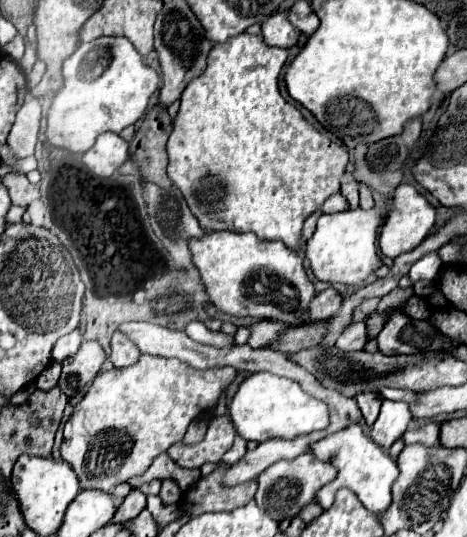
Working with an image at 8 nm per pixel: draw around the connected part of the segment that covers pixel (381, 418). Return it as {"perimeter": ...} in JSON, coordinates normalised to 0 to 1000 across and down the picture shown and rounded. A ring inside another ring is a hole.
{"perimeter":[[[822,743],[814,773],[809,773],[805,788],[797,791],[792,814],[818,836],[835,836],[839,825],[861,814],[861,806],[869,803],[878,784],[882,784],[882,769],[878,769],[878,754],[874,750]]]}

